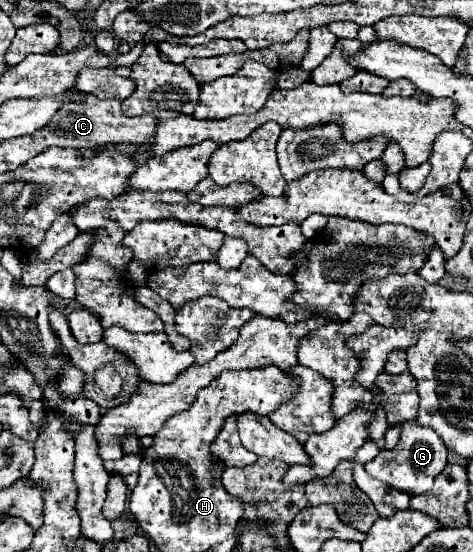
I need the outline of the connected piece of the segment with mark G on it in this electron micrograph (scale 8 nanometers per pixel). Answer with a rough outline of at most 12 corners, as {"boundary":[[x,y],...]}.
{"boundary":[[406,421],[400,441],[364,465],[408,495],[446,467],[440,435]]}

